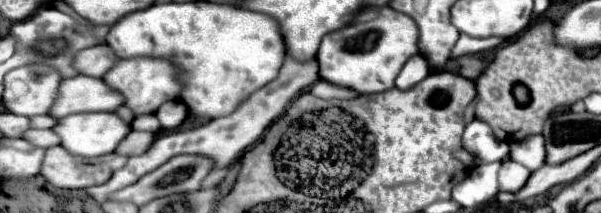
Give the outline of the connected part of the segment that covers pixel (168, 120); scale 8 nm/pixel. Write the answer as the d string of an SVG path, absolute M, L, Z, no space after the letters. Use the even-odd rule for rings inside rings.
M172 100L172 102L164 102L160 108L158 108L158 116L160 116L161 127L164 130L174 130L178 128L184 118L186 118L186 106L184 102L180 100Z

